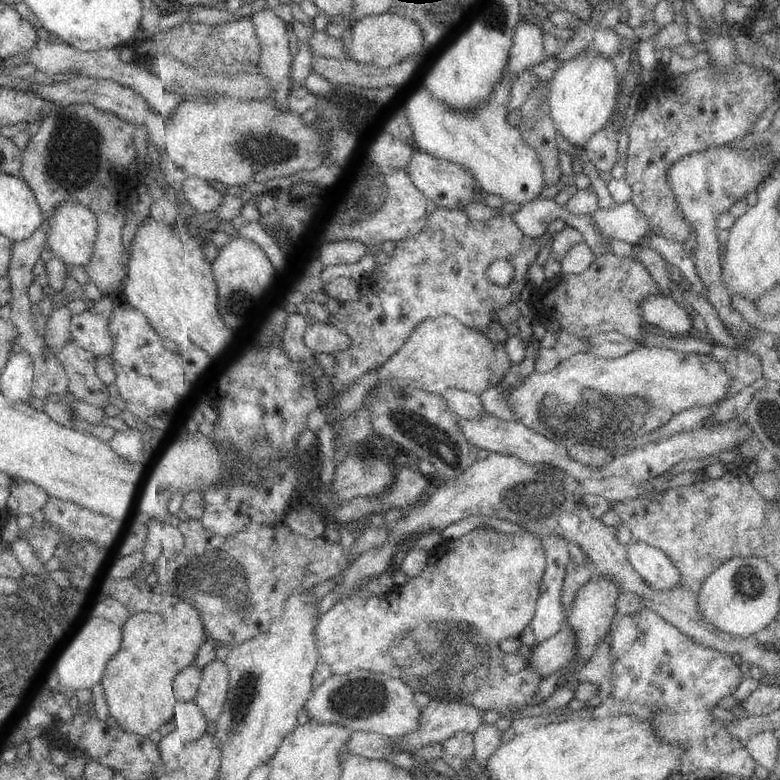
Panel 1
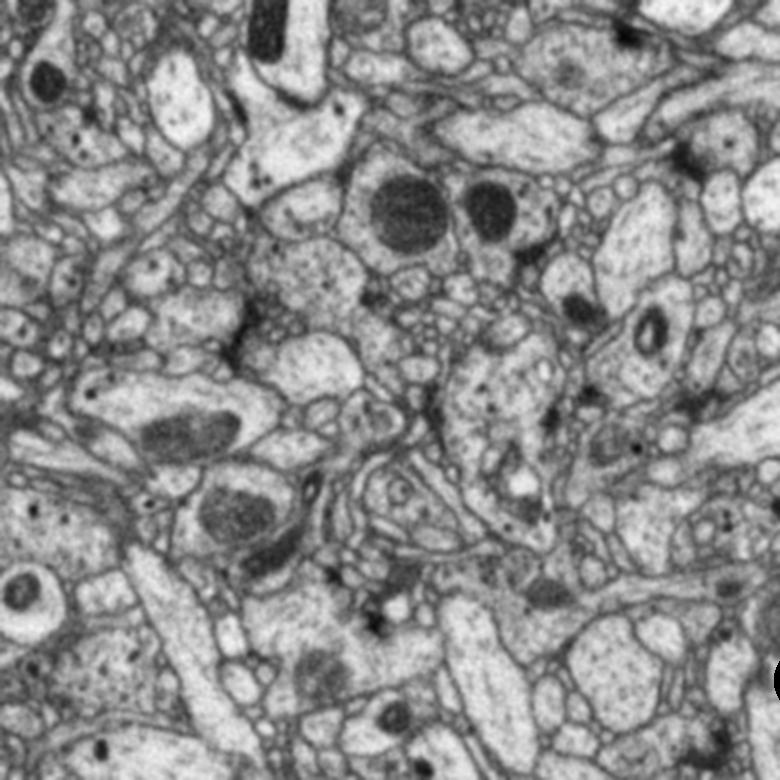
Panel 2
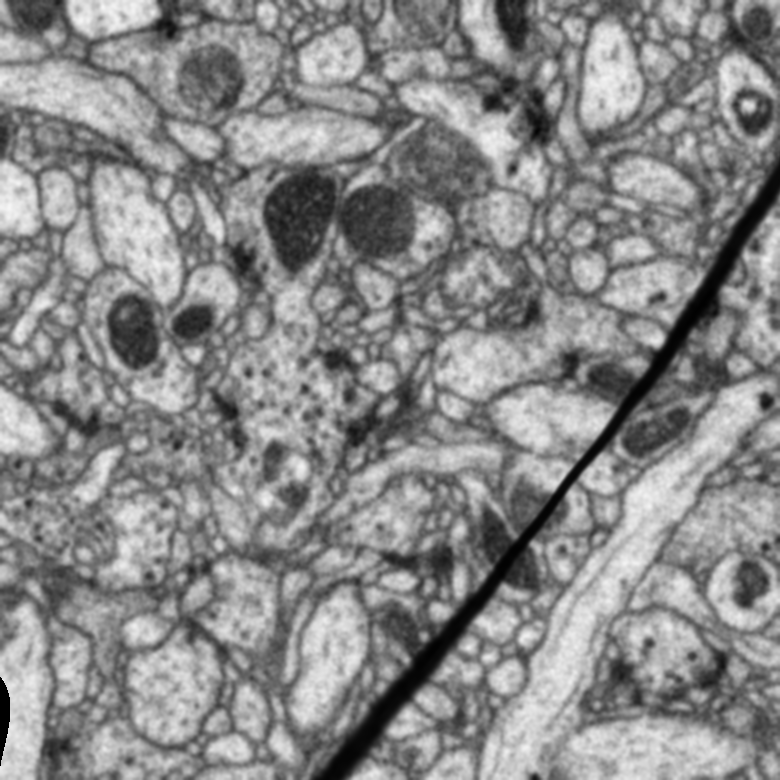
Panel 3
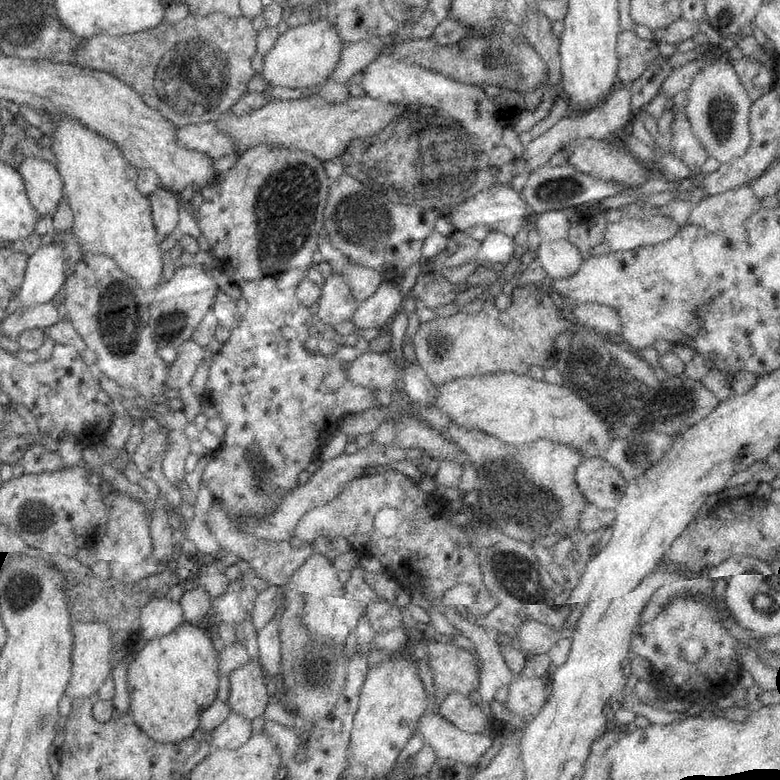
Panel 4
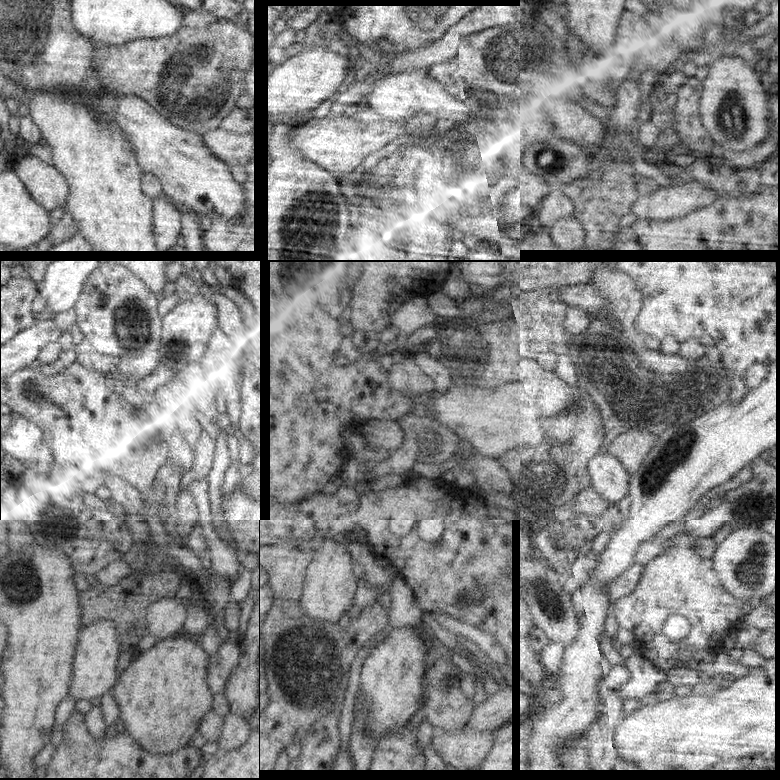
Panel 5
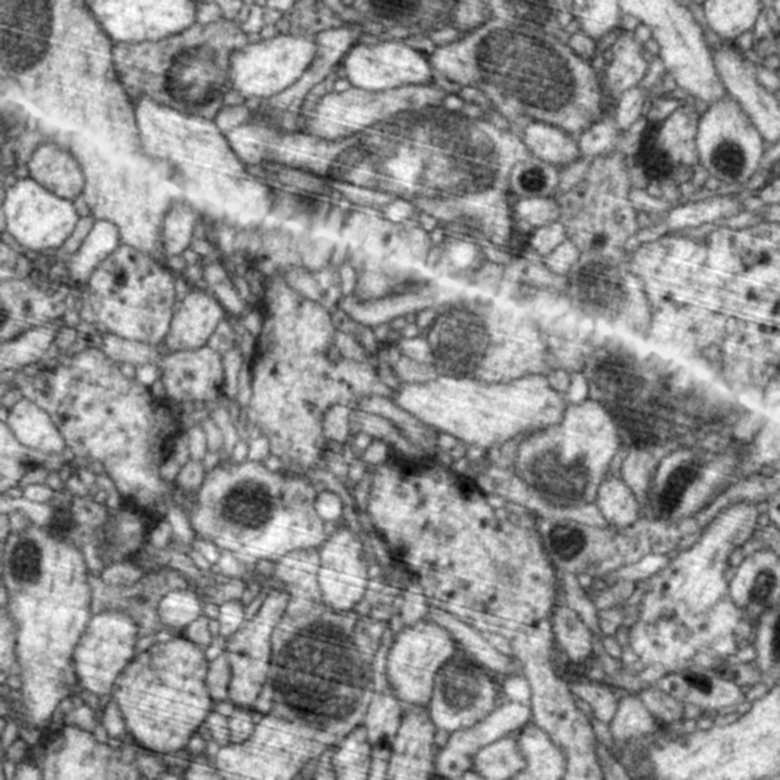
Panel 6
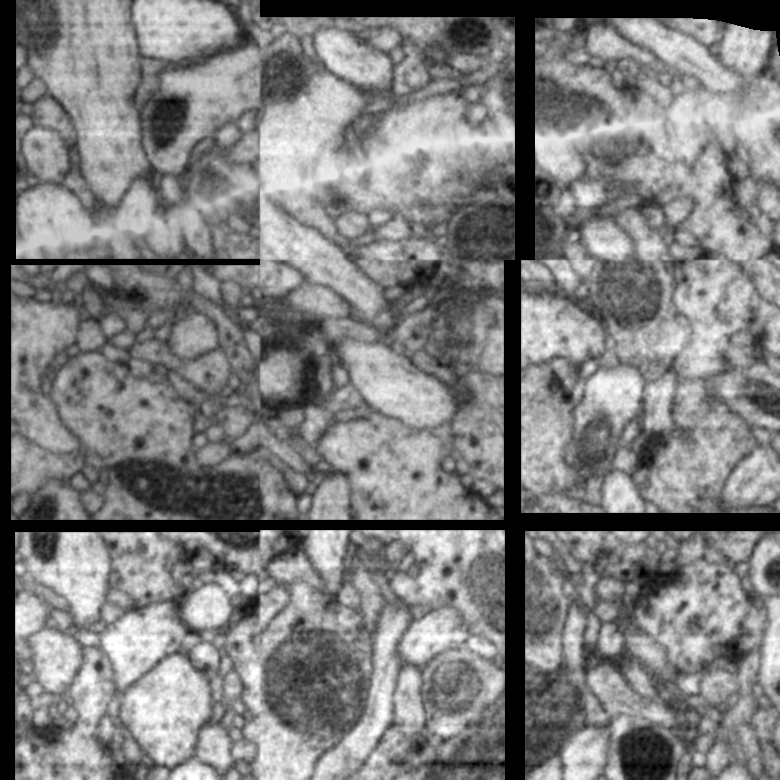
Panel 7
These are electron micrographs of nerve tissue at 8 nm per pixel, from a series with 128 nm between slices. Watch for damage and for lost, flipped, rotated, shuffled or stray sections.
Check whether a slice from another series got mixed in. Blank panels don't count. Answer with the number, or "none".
none

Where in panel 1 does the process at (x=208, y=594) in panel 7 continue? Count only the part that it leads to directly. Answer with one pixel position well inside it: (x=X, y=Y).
(x=81, y=665)

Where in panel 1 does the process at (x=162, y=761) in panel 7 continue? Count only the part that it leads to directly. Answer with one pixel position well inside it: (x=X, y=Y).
(x=161, y=661)

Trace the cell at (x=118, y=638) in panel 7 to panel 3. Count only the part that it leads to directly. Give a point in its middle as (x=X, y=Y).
(x=73, y=651)

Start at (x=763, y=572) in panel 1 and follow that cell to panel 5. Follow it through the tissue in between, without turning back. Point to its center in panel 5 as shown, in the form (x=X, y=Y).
(x=750, y=563)

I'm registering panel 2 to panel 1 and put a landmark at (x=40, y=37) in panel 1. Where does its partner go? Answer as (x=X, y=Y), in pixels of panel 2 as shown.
(x=746, y=20)

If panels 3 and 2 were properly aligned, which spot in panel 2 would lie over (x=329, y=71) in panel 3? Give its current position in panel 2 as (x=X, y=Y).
(x=456, y=67)

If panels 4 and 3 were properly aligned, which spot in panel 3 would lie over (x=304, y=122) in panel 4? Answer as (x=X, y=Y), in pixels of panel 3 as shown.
(x=322, y=127)

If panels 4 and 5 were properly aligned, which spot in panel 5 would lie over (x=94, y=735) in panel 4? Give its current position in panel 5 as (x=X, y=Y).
(x=88, y=742)

